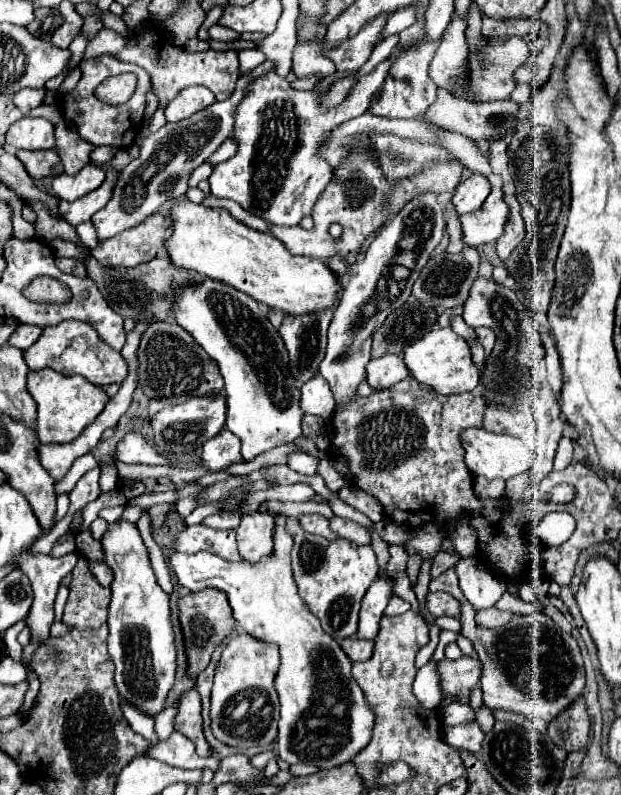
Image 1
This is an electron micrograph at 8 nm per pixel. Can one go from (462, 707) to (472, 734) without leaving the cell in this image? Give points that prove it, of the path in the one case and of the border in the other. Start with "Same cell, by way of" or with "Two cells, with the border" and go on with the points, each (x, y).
Two cells, with the border (442, 727), (458, 725), (475, 719)

